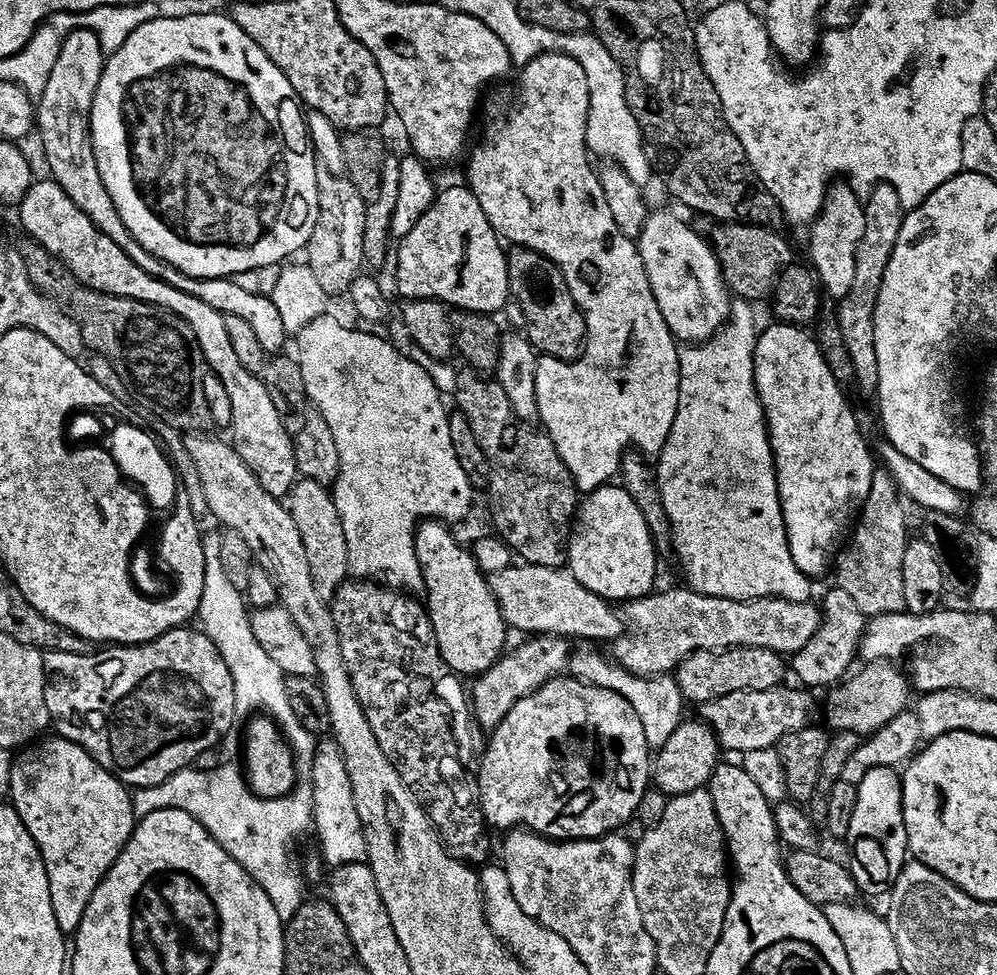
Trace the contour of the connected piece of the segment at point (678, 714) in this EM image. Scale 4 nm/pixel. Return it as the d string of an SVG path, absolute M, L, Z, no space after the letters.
M580 652L572 660L571 675L578 680L583 680L590 684L596 684L600 688L605 688L616 693L621 701L624 700L632 707L634 715L640 719L640 728L644 731L644 740L649 749L659 750L670 742L670 734L678 730L678 726L685 719L686 701L678 682L671 675L634 676L619 663L607 660L600 652Z

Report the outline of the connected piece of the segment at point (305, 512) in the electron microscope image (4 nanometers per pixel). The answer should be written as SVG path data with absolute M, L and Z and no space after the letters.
M297 479L295 488L290 493L290 511L294 518L294 523L298 526L298 534L302 534L302 546L306 546L306 558L310 558L310 578L314 578L314 591L318 593L318 598L325 602L332 602L336 596L336 591L345 587L349 579L348 567L353 567L354 561L350 558L350 550L346 546L346 530L342 530L342 518L338 514L336 497L327 488L318 485L317 482Z

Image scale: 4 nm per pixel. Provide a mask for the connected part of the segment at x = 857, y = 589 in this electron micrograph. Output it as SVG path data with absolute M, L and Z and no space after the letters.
M873 475L870 494L858 513L858 523L851 533L850 543L841 551L834 565L835 583L858 602L859 609L869 618L908 612L902 566L906 562L910 535L903 503L902 493L891 476Z

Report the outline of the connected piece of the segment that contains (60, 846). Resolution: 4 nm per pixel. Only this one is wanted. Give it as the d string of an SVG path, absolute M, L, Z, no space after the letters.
M51 739L29 747L17 762L12 772L10 803L22 822L26 822L44 859L59 929L72 936L83 927L94 890L98 890L120 856L126 836L126 796L124 800L124 784L115 771L94 762L82 746L69 740Z

